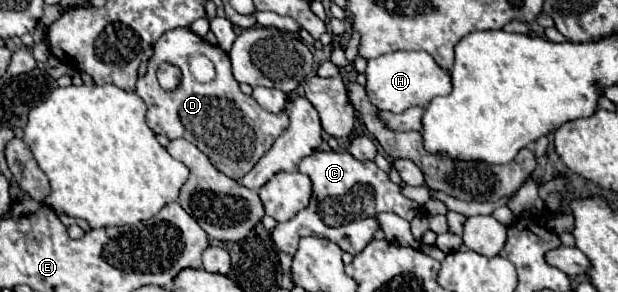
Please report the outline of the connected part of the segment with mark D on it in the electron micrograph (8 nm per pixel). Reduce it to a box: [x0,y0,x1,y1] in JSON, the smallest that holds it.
[136,27,288,181]

